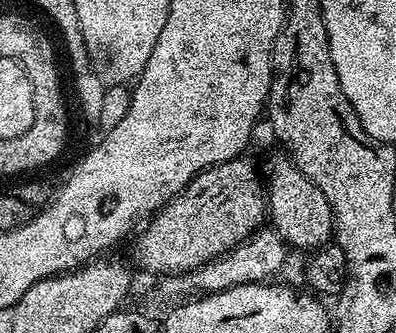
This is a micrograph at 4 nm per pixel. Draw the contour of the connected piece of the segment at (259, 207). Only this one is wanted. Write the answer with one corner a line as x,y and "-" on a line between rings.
247,157
216,163
202,171
180,195
150,216
148,227
135,243
134,266
154,277
183,275
232,251
264,226
268,199
261,175
260,179

